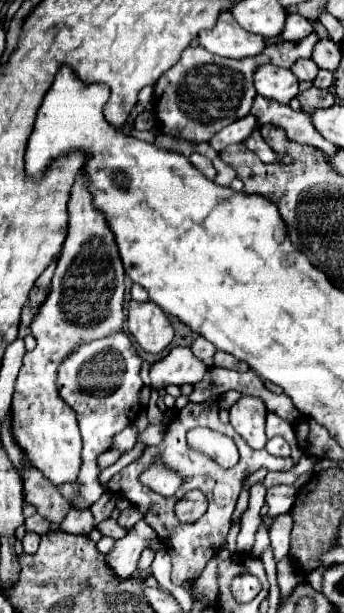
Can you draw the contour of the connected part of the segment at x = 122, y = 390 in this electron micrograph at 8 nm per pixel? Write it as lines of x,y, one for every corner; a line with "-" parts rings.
124,331
78,345
58,367
56,389
62,401
76,411
82,435
82,467
76,479
78,495
72,499
74,509
88,509
104,493
104,487
98,483
100,469
96,457
110,449
112,437
126,429
140,411
140,389
144,385
140,367
142,357

